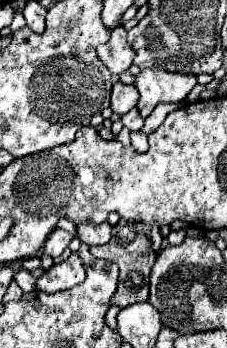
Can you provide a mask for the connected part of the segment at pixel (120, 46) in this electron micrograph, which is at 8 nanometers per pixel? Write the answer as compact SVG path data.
M117 27L115 31L111 31L109 43L99 45L97 47L97 55L109 67L109 71L115 73L115 75L119 75L125 69L129 69L131 63L133 63L135 51L127 43L127 31L123 27Z

